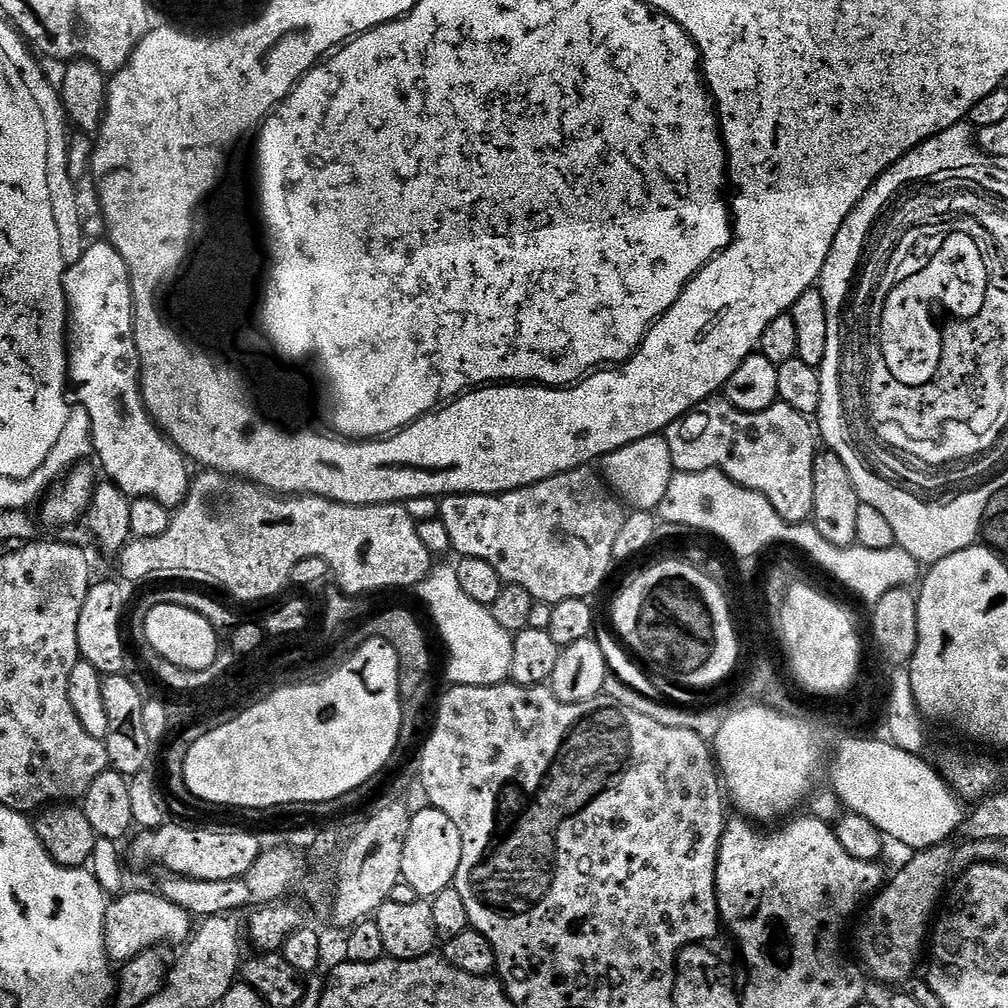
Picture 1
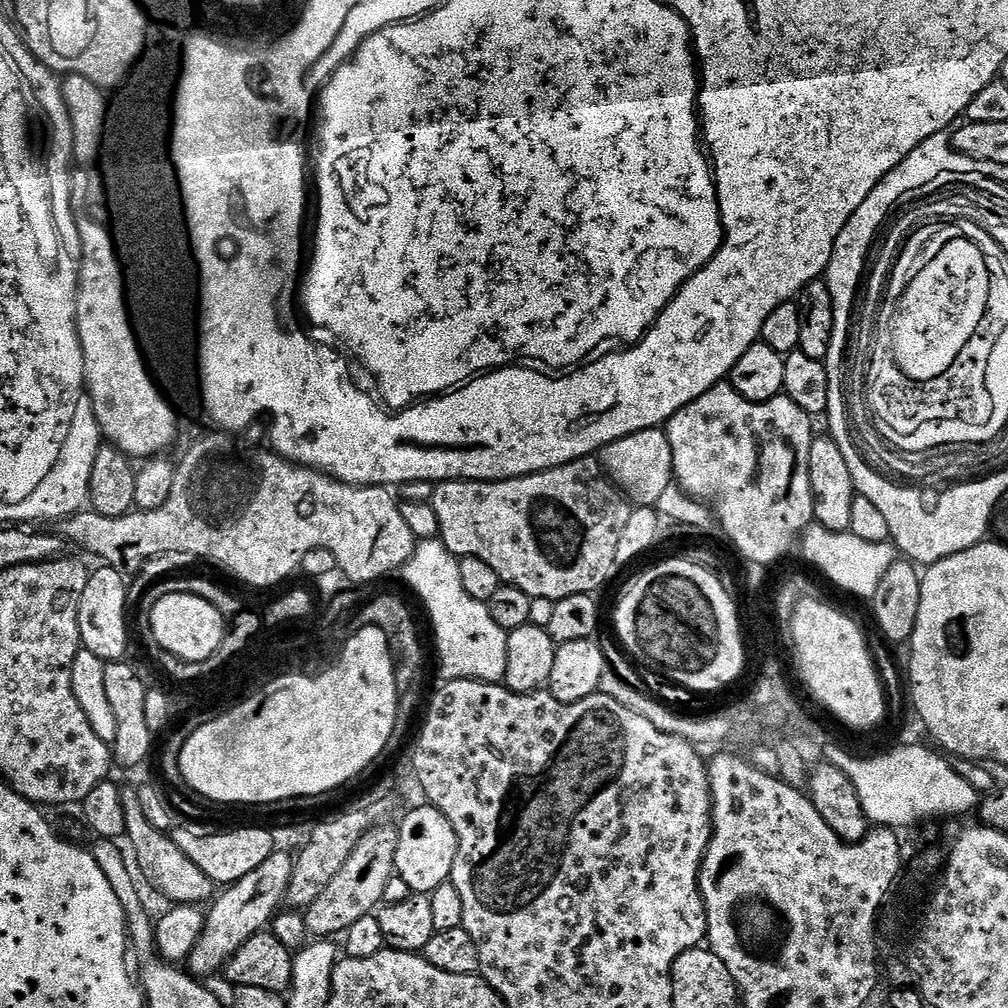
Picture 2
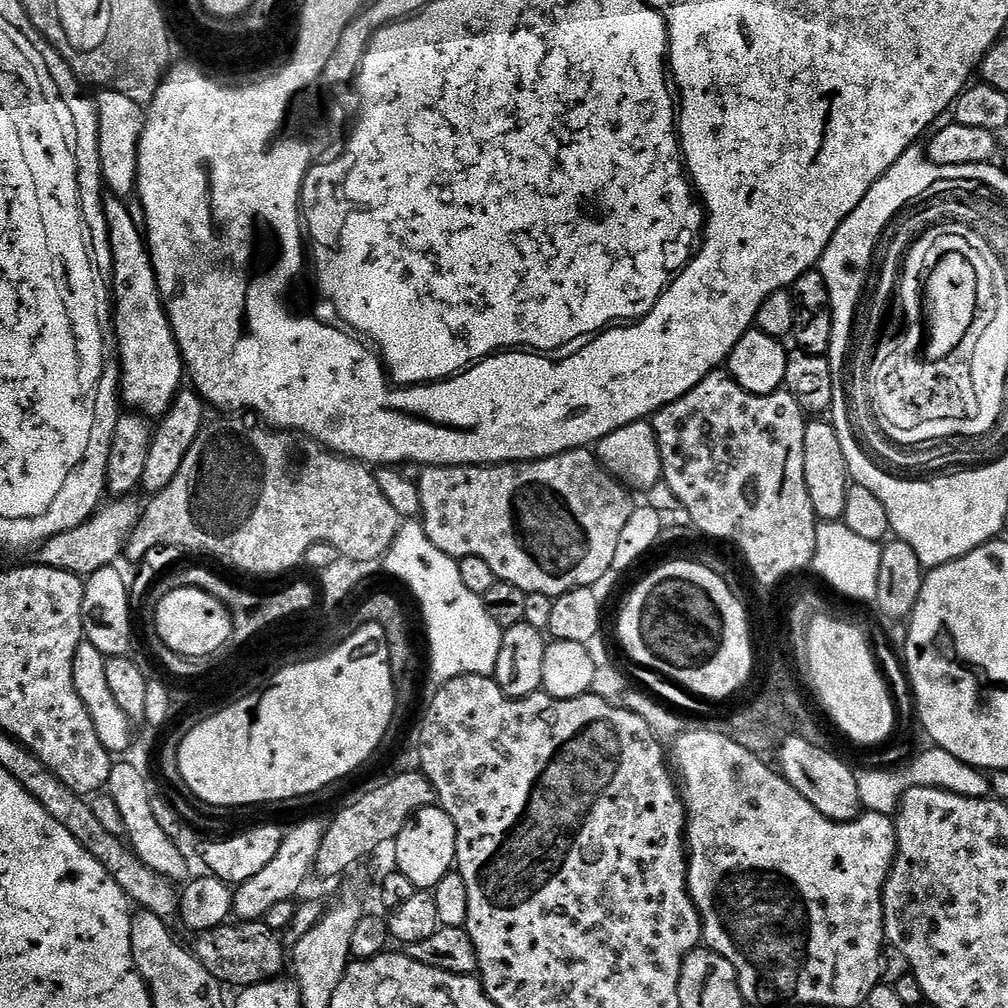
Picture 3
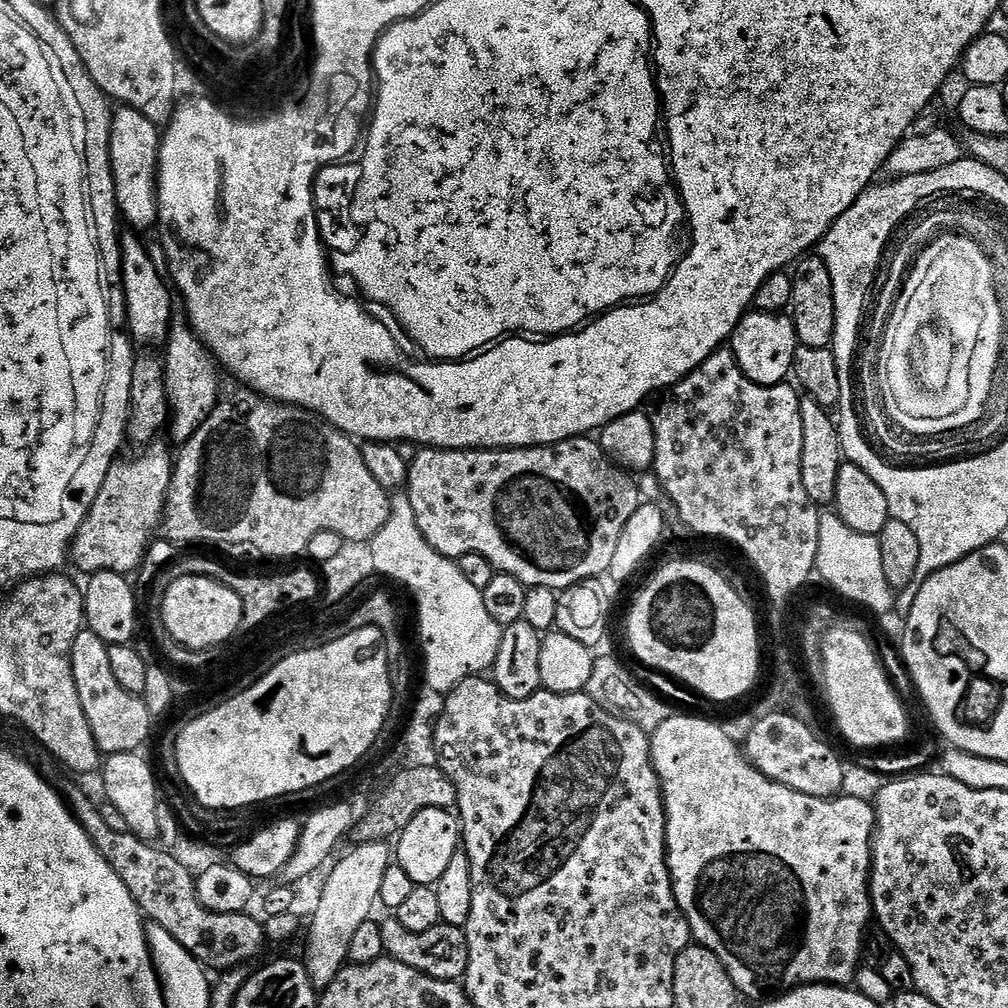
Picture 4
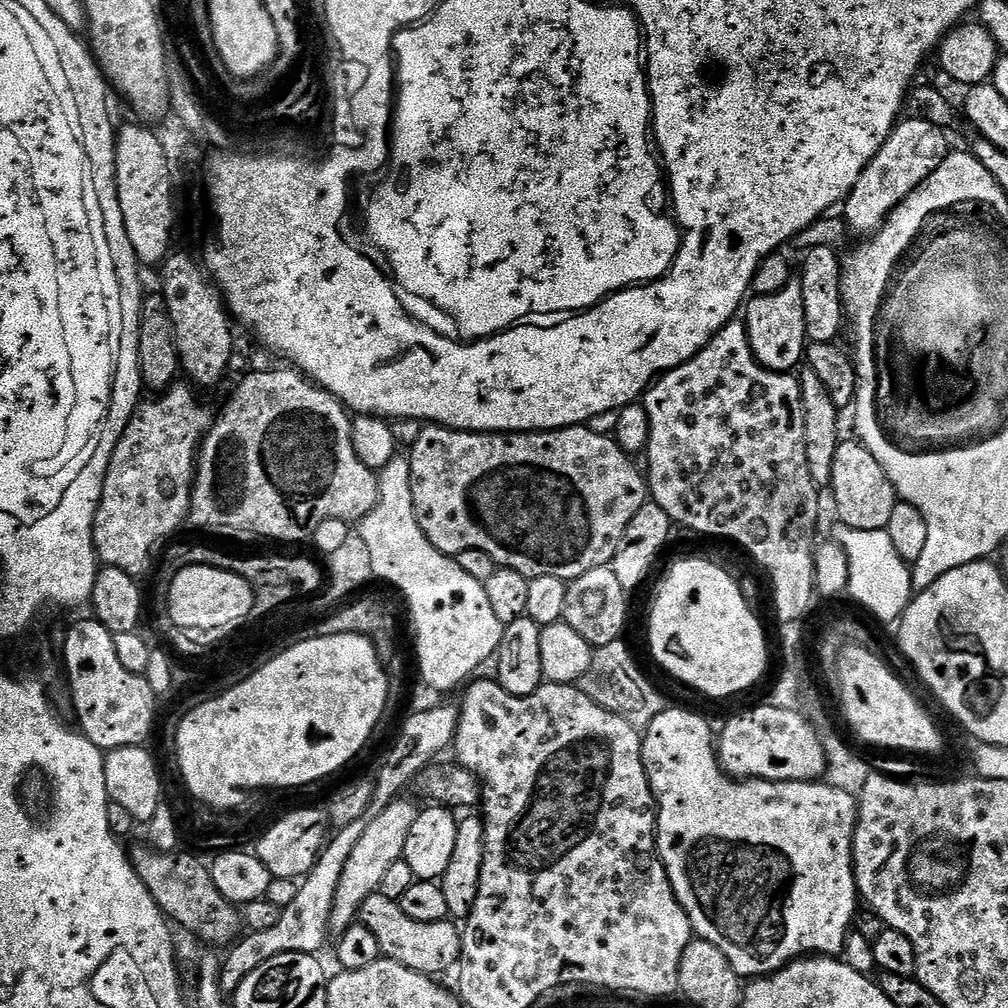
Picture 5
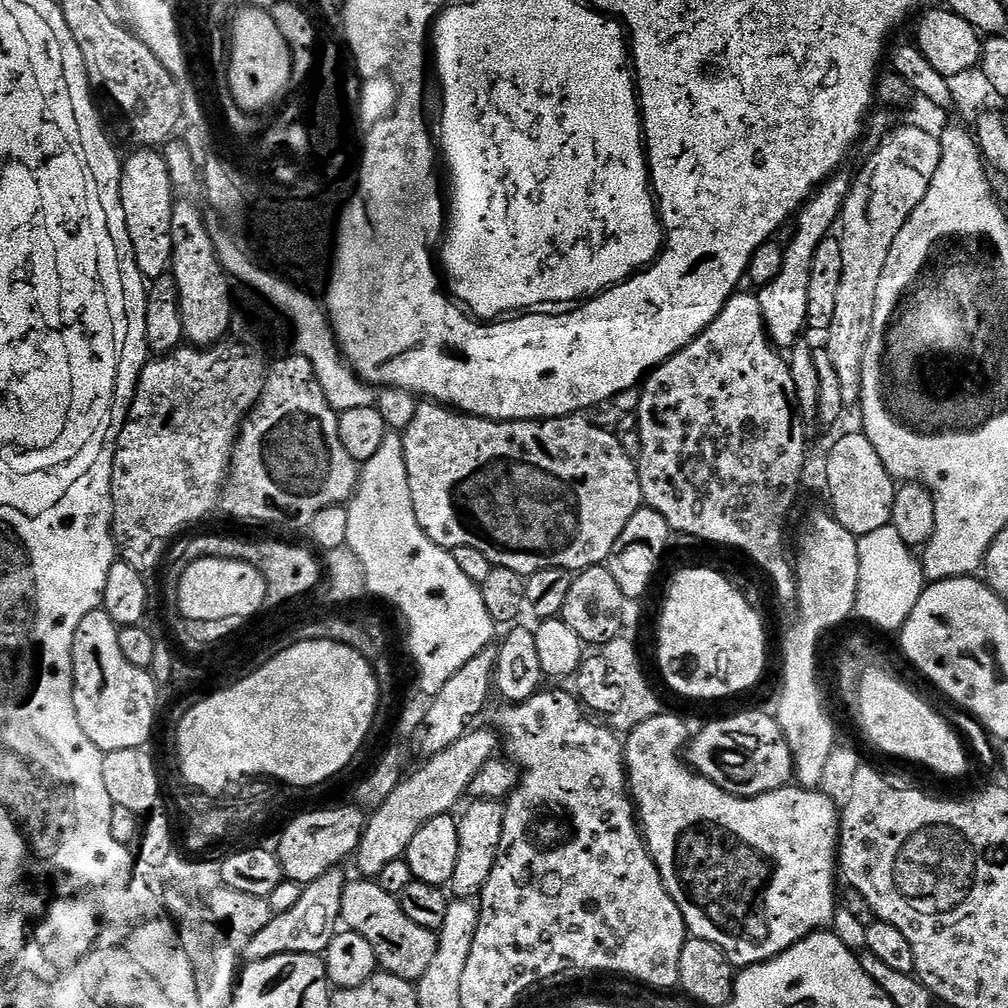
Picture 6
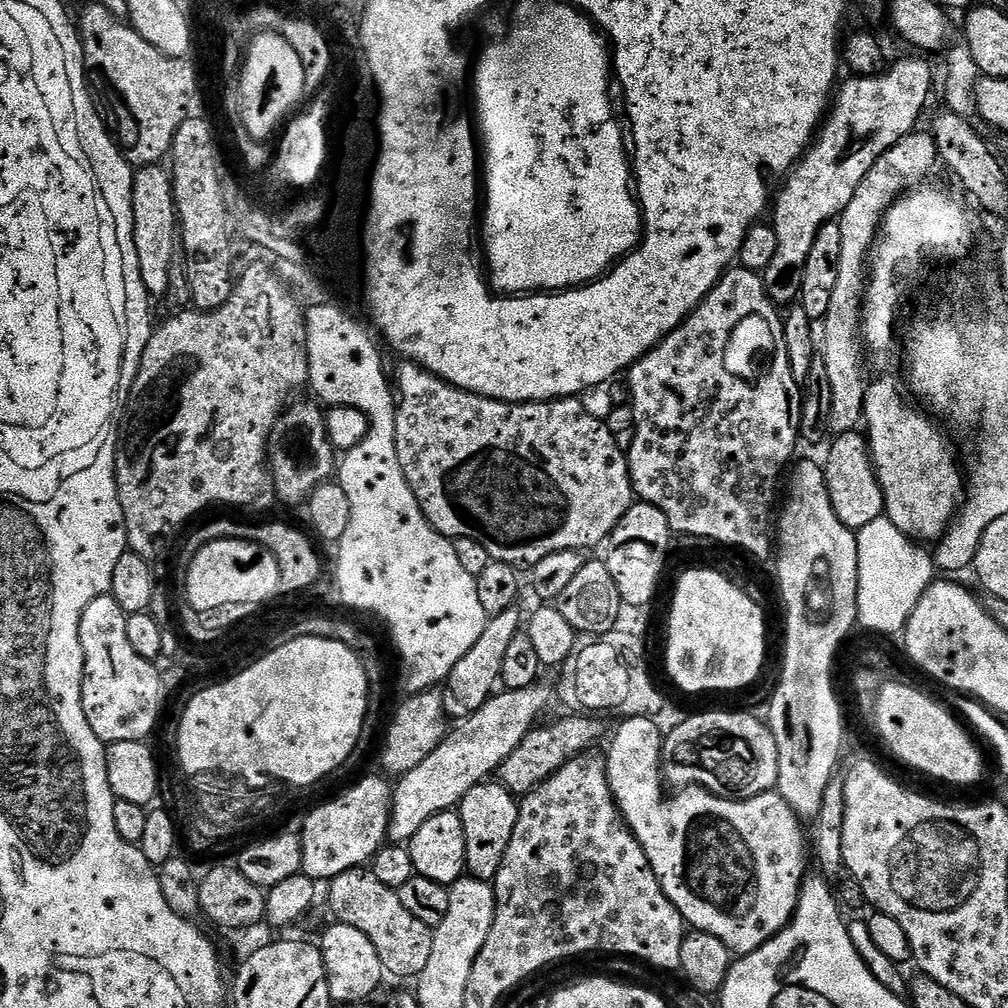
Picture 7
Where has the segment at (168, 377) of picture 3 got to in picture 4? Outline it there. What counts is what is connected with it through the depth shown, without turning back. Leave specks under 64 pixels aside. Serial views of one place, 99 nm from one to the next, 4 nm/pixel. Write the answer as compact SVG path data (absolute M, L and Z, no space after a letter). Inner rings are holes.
M124 234L119 237L119 245L121 248L121 286L124 288L125 292L127 331L130 333L131 339L135 341L137 345L157 344L157 346L160 346L167 341L168 329L171 328L174 323L174 317L172 317L172 298L168 294L169 285L166 283L162 272L162 277L160 277L160 272L158 269L156 269L156 264L154 261L152 261L151 254L144 249L143 242L136 237L139 235L128 235L132 236L126 236L126 234Z

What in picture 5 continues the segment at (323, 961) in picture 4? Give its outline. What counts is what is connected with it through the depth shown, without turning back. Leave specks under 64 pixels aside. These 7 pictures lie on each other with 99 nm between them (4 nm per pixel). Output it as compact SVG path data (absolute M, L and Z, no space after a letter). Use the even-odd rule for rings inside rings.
M401 798L386 806L386 810L382 810L382 814L378 814L378 818L370 822L366 834L362 834L362 839L354 846L350 859L342 870L342 878L338 878L338 890L334 894L330 914L333 933L345 932L350 925L357 923L362 902L379 893L382 877L388 873L390 866L394 866L394 862L403 857L406 838L410 838L410 826L414 826L417 811L417 805L412 805L408 798Z

